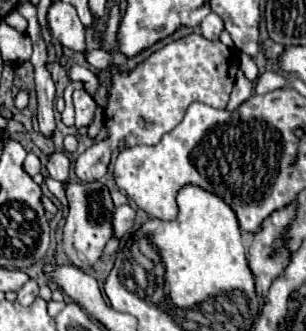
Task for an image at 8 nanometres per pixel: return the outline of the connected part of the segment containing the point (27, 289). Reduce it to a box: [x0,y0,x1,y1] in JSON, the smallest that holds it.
[18,280,38,306]

